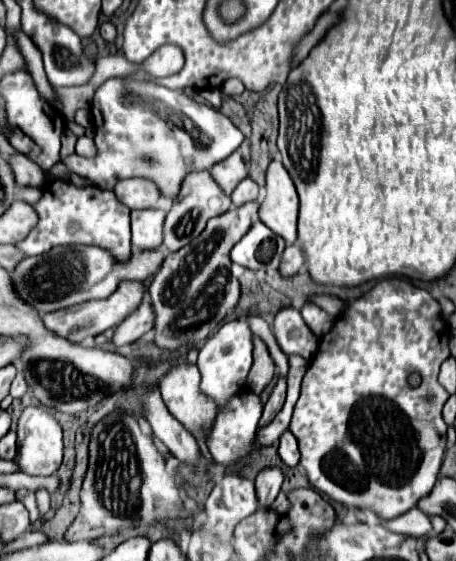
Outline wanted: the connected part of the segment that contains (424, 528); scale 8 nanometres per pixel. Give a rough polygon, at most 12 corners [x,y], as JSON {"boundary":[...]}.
{"boundary":[[419,508],[401,518],[381,522],[391,532],[427,538],[433,534],[429,516]]}

